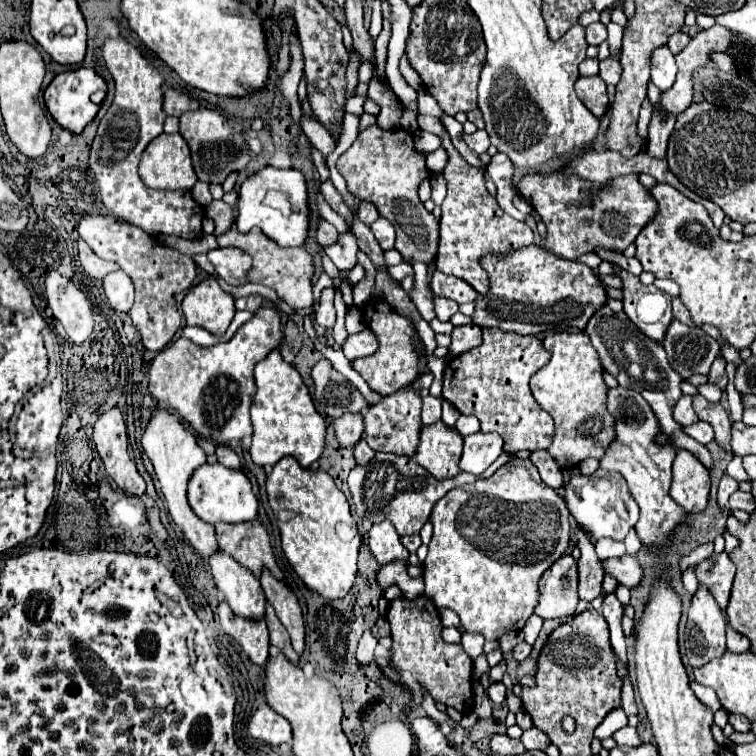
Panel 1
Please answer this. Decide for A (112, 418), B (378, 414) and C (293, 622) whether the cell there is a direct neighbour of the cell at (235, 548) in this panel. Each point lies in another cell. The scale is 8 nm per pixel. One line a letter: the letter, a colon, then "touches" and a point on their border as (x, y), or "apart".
A: apart
B: apart
C: touches (272, 573)

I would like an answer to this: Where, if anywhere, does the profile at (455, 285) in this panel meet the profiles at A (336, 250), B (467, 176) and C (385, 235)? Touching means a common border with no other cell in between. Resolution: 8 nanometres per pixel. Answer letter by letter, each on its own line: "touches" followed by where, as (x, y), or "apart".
A: apart
B: touches (461, 278)
C: apart

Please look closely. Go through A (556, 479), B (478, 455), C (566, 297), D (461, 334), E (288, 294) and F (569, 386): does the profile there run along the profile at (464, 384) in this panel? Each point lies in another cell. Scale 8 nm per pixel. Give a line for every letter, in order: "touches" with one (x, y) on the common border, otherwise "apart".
A: touches (539, 449)
B: touches (498, 435)
C: touches (507, 331)
D: touches (473, 347)
E: apart
F: touches (536, 400)

